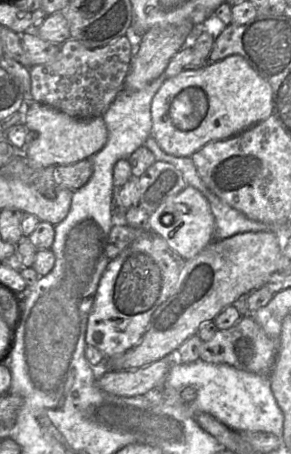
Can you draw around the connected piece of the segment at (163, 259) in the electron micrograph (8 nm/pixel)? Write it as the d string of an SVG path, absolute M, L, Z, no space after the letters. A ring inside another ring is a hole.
M145 230L121 253L111 259L101 276L94 299L93 308L88 317L85 341L101 351L106 358L120 355L137 345L148 328L154 311L175 293L186 260L173 251L165 240L150 230Z

